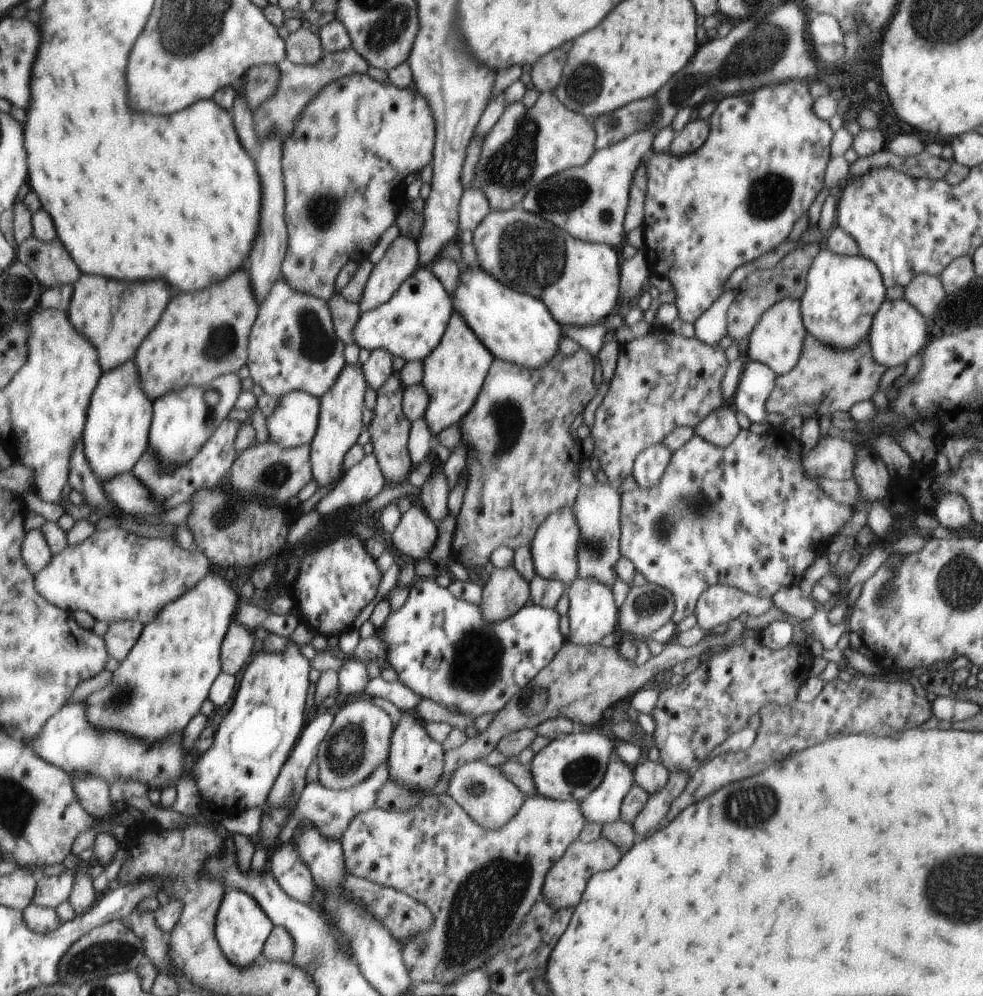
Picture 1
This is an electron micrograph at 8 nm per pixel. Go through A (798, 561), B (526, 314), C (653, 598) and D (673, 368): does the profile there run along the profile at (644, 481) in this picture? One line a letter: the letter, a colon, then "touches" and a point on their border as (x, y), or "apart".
A: touches (661, 476)
B: apart
C: apart
D: touches (640, 453)

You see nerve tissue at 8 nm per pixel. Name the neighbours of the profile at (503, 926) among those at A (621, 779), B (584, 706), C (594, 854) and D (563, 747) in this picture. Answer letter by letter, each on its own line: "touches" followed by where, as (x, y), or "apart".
A: touches (582, 811)
B: touches (410, 806)
C: touches (553, 865)
D: touches (558, 799)

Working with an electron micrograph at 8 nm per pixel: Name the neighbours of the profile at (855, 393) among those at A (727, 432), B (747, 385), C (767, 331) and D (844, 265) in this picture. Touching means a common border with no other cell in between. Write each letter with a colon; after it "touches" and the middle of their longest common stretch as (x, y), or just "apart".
A: apart
B: touches (769, 395)
C: touches (798, 358)
D: touches (832, 347)

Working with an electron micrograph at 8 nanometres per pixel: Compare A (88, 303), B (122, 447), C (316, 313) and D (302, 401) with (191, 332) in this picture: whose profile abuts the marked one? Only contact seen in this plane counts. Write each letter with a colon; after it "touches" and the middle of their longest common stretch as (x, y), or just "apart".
A: touches (154, 327)
B: touches (140, 382)
C: touches (249, 333)
D: apart

